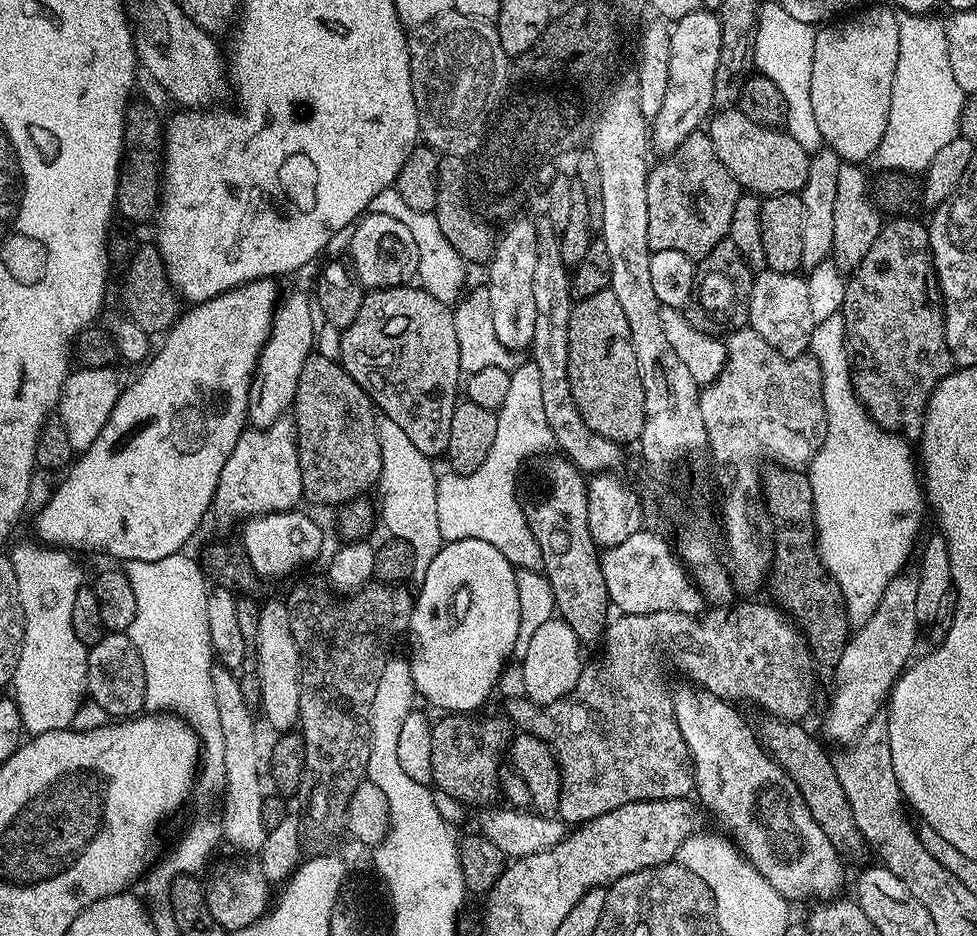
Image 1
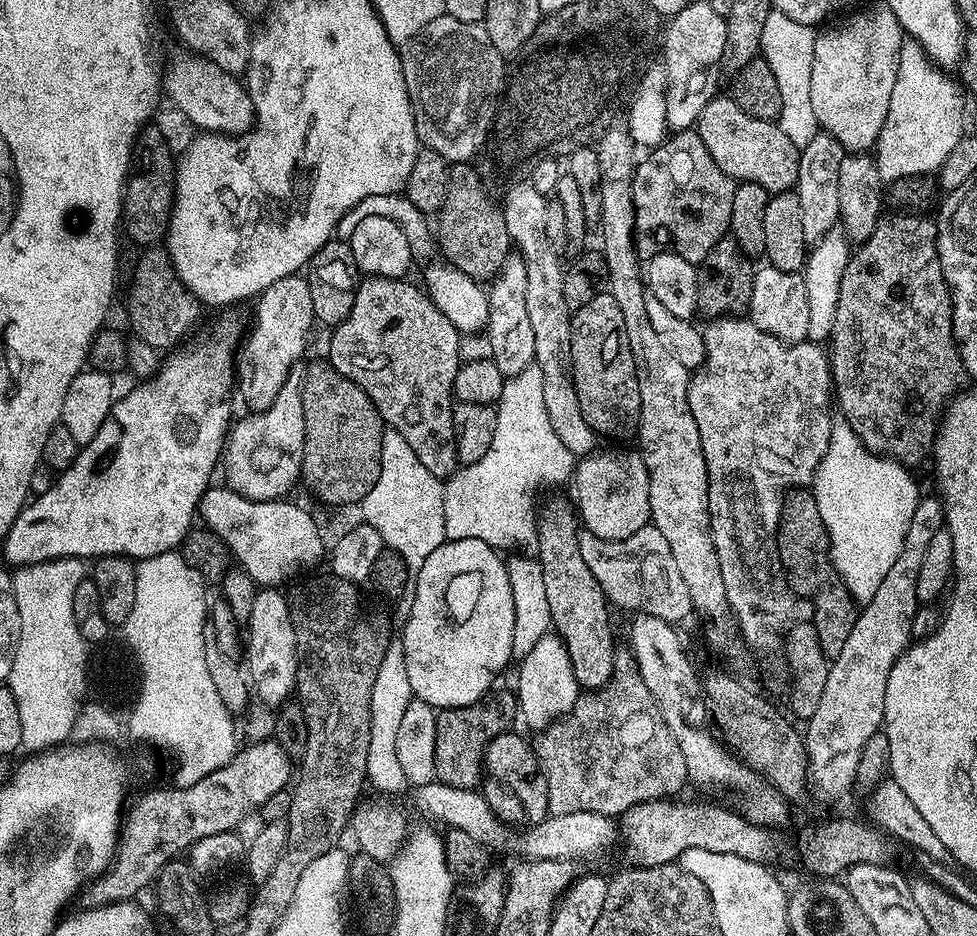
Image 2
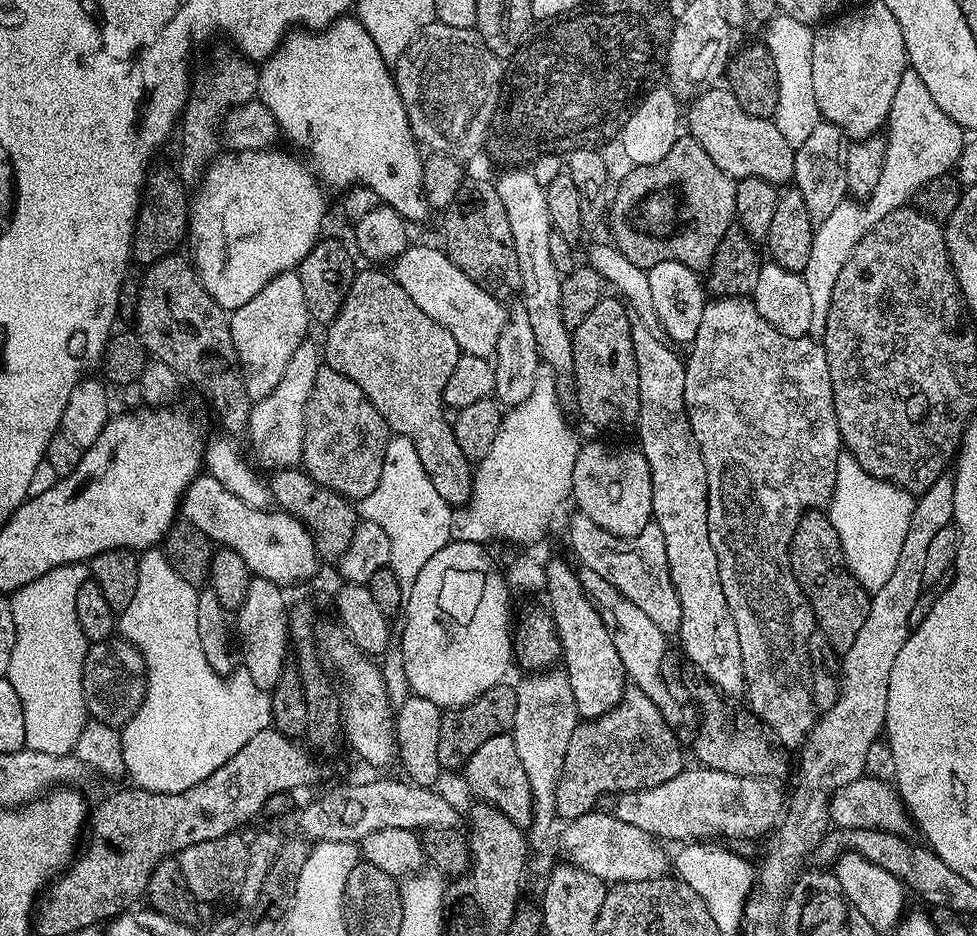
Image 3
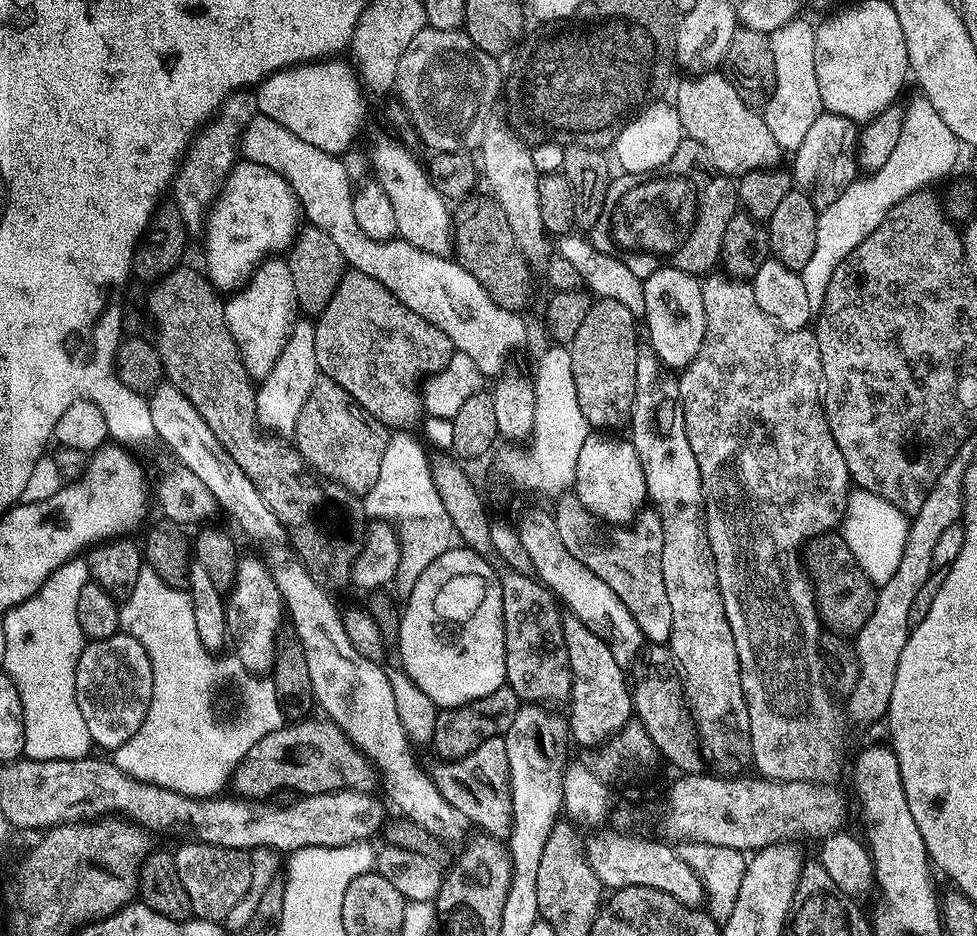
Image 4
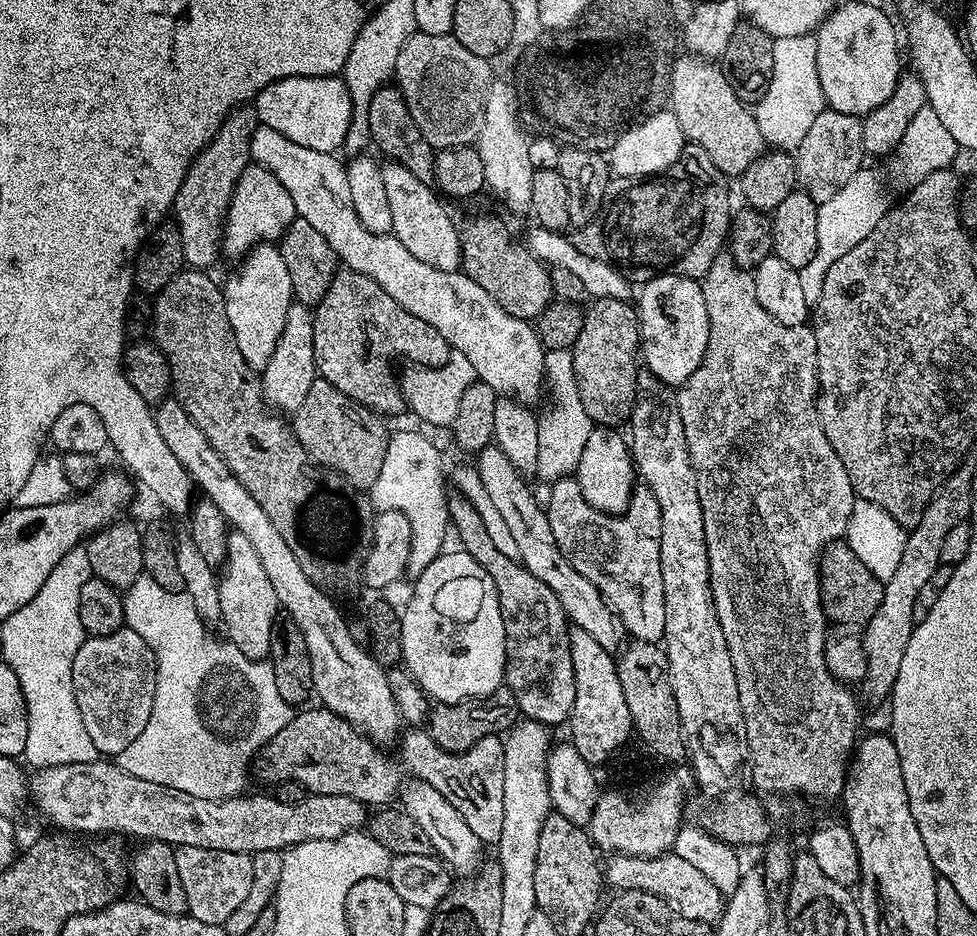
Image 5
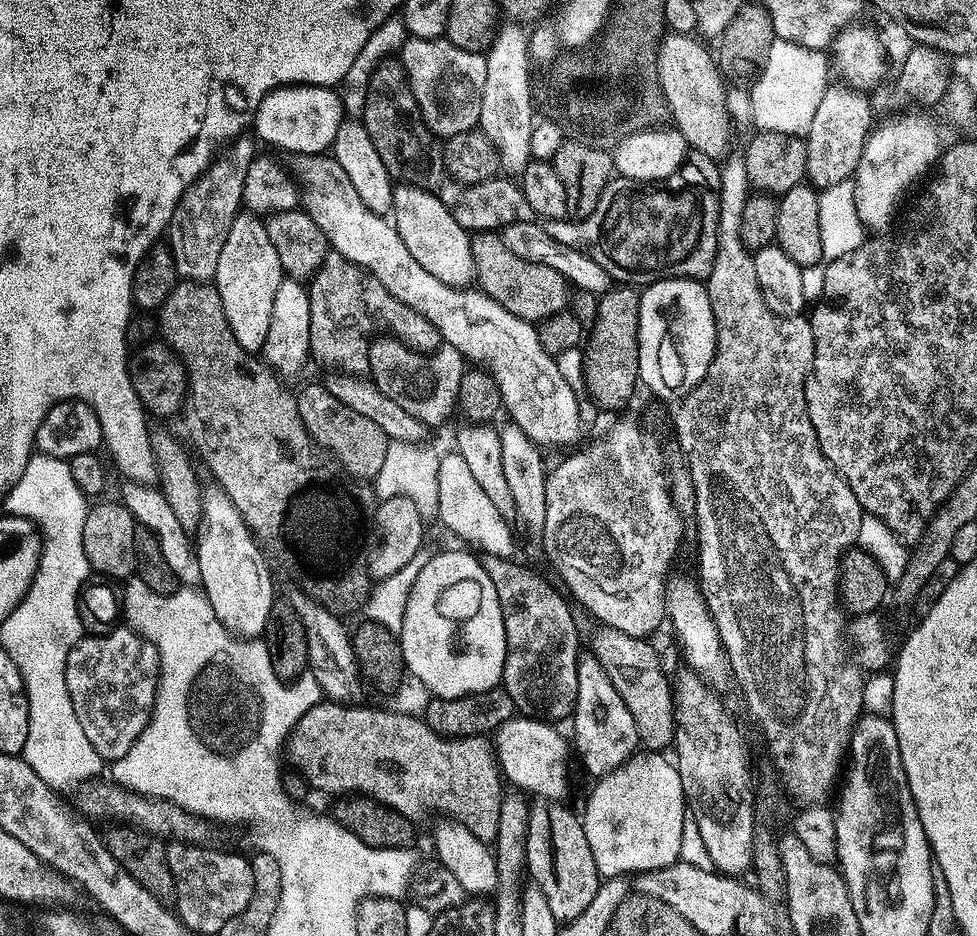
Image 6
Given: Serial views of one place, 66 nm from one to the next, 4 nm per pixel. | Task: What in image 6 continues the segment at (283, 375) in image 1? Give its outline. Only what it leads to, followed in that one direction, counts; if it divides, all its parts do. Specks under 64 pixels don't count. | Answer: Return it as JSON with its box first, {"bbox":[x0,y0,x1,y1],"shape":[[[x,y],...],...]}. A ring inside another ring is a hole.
{"bbox":[214,210,285,354],"shape":[[[247,210],[241,211],[230,226],[226,246],[222,246],[214,286],[218,290],[218,298],[222,298],[222,310],[226,310],[226,322],[230,322],[230,330],[234,338],[238,338],[238,346],[242,346],[242,350],[250,354],[263,353],[266,334],[270,331],[270,316],[274,314],[274,296],[278,294],[278,286],[285,279],[282,262],[278,262],[278,250],[274,250],[274,242],[270,242],[265,221],[259,215]]]}

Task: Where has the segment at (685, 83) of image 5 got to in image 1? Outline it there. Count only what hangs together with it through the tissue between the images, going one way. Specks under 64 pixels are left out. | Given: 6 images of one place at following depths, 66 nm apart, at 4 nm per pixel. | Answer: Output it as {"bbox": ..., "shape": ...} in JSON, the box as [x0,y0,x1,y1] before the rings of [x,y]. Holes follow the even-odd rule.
{"bbox":[706,106,810,198],"shape":[[[733,106],[717,111],[707,121],[706,131],[710,142],[714,142],[714,154],[718,154],[722,166],[730,170],[741,189],[763,198],[783,192],[799,193],[806,182],[810,154],[794,142],[787,130],[758,126]]]}

